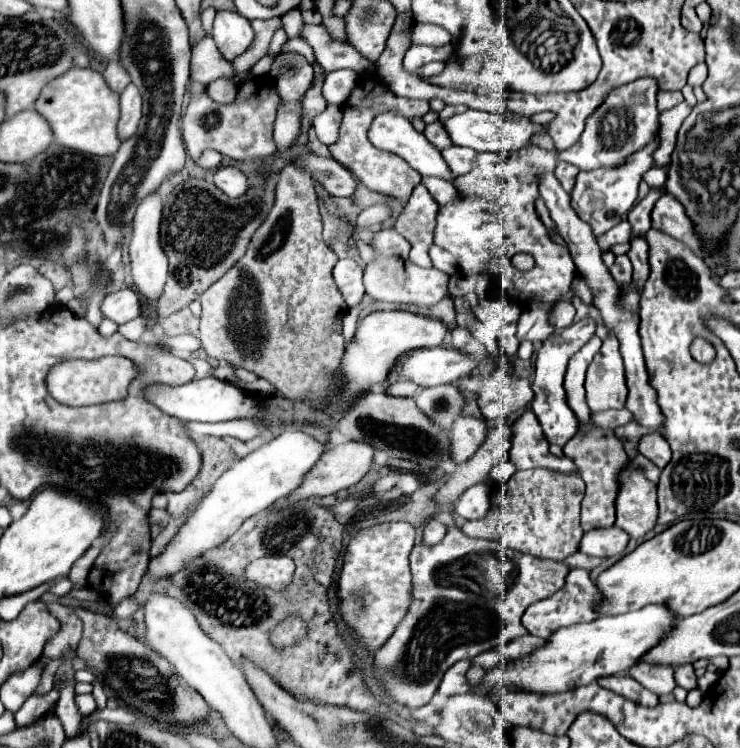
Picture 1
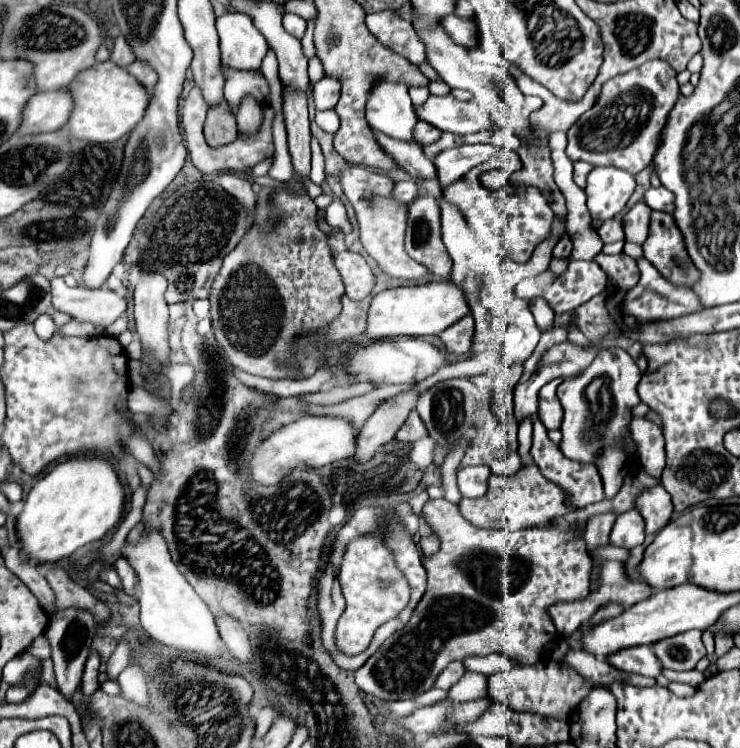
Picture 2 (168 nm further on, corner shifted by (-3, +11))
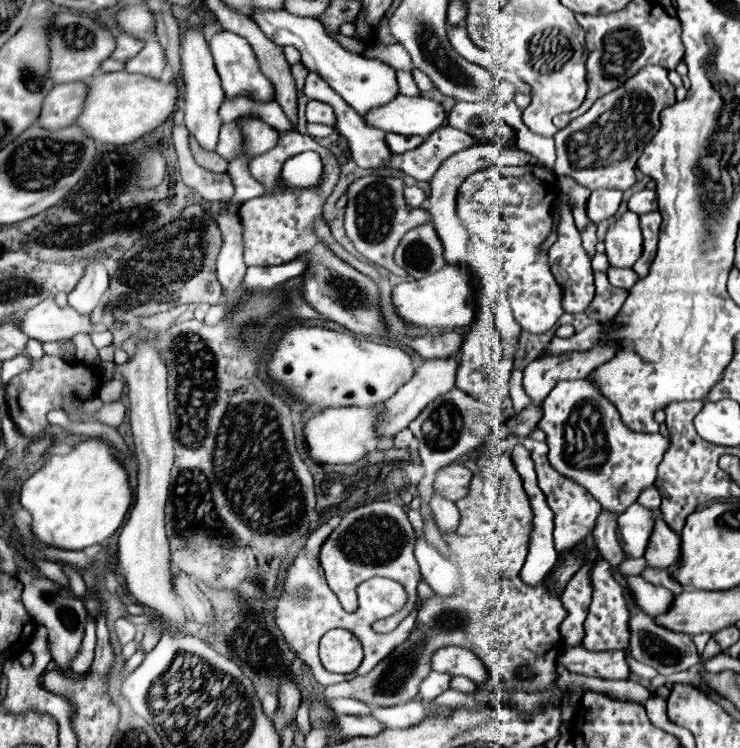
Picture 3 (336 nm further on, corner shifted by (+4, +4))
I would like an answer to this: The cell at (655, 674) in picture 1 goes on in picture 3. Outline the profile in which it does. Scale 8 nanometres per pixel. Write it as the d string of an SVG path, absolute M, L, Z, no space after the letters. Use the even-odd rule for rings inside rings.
M566 646L558 660L568 664L572 672L580 672L584 676L598 676L606 680L628 680L632 676L624 650L588 652L580 646Z

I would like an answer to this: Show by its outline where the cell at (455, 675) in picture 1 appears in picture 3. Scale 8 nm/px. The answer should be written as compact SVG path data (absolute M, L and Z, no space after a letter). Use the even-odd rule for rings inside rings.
M430 672L430 676L420 684L420 696L424 700L432 700L450 688L450 676L442 672Z

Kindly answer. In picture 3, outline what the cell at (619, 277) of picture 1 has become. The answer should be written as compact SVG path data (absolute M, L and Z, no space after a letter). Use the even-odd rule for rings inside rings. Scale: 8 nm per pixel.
M594 270L594 284L596 284L596 298L586 308L586 314L596 322L606 322L620 312L628 296L628 290L612 286L606 278L606 272L600 272L600 270Z

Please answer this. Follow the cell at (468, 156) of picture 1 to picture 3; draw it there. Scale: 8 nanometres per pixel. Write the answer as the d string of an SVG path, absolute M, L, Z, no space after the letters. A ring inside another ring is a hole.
M478 144L478 146L470 146L466 150L460 150L456 154L452 154L450 158L446 158L442 162L442 166L436 170L436 174L430 180L430 198L428 198L428 212L430 212L430 220L438 232L438 238L444 246L444 260L448 264L464 264L468 266L468 258L470 258L470 238L466 228L462 226L460 218L456 216L456 194L460 184L466 180L466 176L488 168L488 166L526 166L526 164L536 164L536 158L528 152L522 152L518 148L504 148L498 144Z

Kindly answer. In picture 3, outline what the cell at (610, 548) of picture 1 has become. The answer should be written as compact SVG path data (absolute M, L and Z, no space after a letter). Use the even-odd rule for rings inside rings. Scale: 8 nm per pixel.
M632 504L618 518L618 540L626 556L640 558L648 544L648 532L652 532L652 512L640 504Z

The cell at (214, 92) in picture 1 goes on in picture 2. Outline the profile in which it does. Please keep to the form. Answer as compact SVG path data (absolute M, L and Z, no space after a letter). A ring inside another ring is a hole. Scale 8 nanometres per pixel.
M225 101L217 109L207 113L203 133L205 133L205 141L211 147L229 145L231 141L237 139L237 123L235 123L235 117L227 111Z

